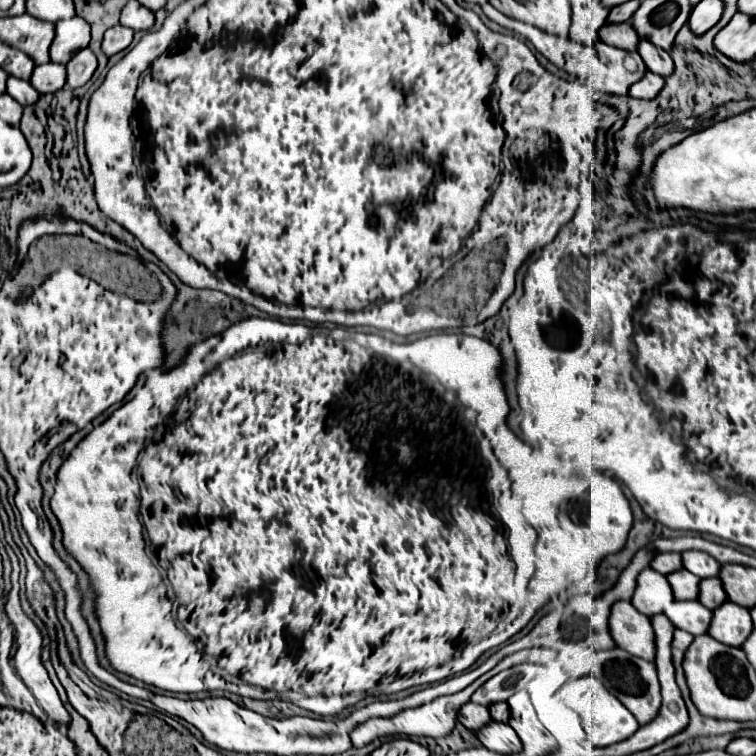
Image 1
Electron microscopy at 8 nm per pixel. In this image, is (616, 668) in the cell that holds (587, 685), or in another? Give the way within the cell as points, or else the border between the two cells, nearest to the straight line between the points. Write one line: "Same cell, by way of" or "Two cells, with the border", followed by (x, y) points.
Two cells, with the border (594, 676), (598, 680), (601, 680), (602, 684), (605, 684), (606, 688), (609, 688), (609, 691), (613, 693), (614, 696), (618, 697), (618, 700)

